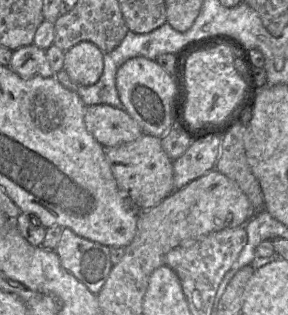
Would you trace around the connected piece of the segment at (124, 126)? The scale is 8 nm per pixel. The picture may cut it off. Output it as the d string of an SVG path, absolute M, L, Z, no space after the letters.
M108 104L88 106L84 121L88 132L105 148L135 141L144 134L125 109Z

